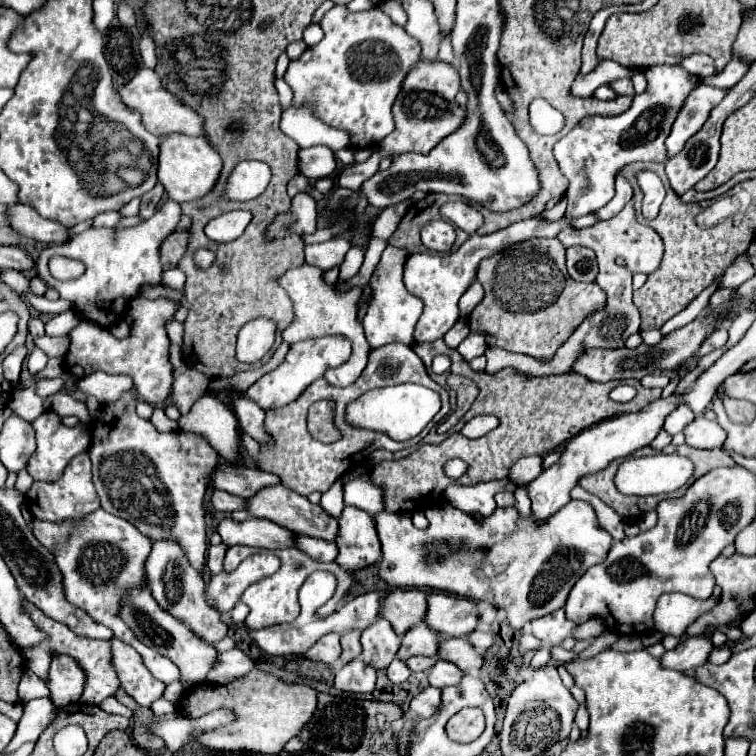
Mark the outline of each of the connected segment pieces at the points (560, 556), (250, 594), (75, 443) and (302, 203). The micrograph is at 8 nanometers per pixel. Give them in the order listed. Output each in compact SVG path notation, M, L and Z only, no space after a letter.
M570 501L560 511L556 511L546 521L536 521L532 515L522 519L516 507L496 509L492 515L476 521L472 515L448 505L438 503L426 509L426 517L430 521L428 529L420 531L412 525L408 513L378 513L376 525L382 543L382 563L380 577L392 587L420 587L420 589L394 589L386 601L382 603L380 617L386 617L398 635L404 635L410 627L418 625L426 617L428 609L428 591L422 587L448 591L454 595L462 595L472 601L488 601L498 609L504 609L508 615L508 623L512 629L522 629L524 623L544 617L552 611L564 607L566 597L574 583L592 567L606 559L612 537L606 529L598 525L596 513L588 501Z
M300 549L276 551L276 555L278 555L280 561L282 561L280 569L278 569L274 575L262 577L260 581L252 583L252 585L246 587L246 591L242 593L242 603L246 603L248 609L250 609L250 613L248 613L246 621L244 621L244 625L246 625L248 629L264 629L264 627L270 627L270 625L294 621L294 619L300 615L298 589L302 587L302 583L306 581L306 577L308 577L310 573L318 571L318 569L326 569L326 571L336 573L336 577L338 577L338 589L336 589L334 597L332 597L326 605L322 605L322 607L316 611L316 615L318 615L318 617L328 617L330 613L336 611L338 603L342 601L342 597L346 595L346 591L348 591L350 585L352 585L352 575L350 575L350 573L346 573L338 563L322 563L322 561L314 561L312 557L308 557L308 555L306 555L304 551L300 551Z
M46 411L42 413L42 417L38 417L34 423L36 429L36 451L28 461L28 471L36 481L58 481L66 469L66 465L70 463L70 459L78 453L84 453L90 447L90 425L82 423L82 427L66 427L62 423L62 417L54 411Z
M298 193L294 199L294 209L290 209L290 217L292 217L292 229L290 233L298 233L298 235L306 235L306 233L314 233L316 231L316 201L310 193Z

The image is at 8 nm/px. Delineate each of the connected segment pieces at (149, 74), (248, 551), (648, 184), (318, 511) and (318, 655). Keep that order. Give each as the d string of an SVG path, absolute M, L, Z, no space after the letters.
M146 67L140 69L132 81L128 81L126 85L122 85L118 89L118 93L126 105L130 105L132 109L138 109L142 113L142 121L144 121L146 129L150 129L150 133L154 133L158 137L166 137L170 133L184 133L184 135L196 135L196 137L206 135L202 115L198 115L194 109L184 105L174 93L170 93L162 85L162 81L154 69L146 69Z
M234 545L234 547L230 547L228 553L226 553L226 559L224 559L224 571L226 571L226 573L234 571L248 555L252 555L252 553L256 553L256 551L258 551L258 549L246 547L246 545Z
M638 173L638 183L640 183L640 189L644 193L644 201L642 201L642 215L646 219L654 219L658 215L658 209L660 209L660 203L664 201L664 185L660 181L658 175L654 173Z
M276 485L270 489L262 489L262 493L258 493L258 497L248 499L250 501L250 513L254 517L262 517L262 519L270 519L286 529L294 529L300 535L308 535L308 537L318 537L324 541L336 541L338 535L338 519L328 515L320 505L312 505L306 497L294 493L292 489L284 487L284 485Z
M328 633L320 641L316 641L308 649L308 653L304 653L304 657L312 659L312 661L324 661L324 663L332 665L332 663L336 663L340 659L341 651L340 635Z

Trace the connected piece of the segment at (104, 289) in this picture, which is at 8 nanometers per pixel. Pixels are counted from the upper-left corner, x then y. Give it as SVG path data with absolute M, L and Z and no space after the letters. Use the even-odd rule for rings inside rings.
M166 201L158 207L148 221L126 227L126 229L98 229L92 227L80 235L74 235L70 241L60 245L46 247L36 261L38 277L44 279L50 287L60 293L60 299L72 303L72 309L102 329L110 329L118 321L124 319L124 313L134 297L140 295L142 285L158 285L162 281L162 265L160 265L160 247L168 235L174 233L180 221L180 203ZM68 253L72 259L80 259L86 265L86 273L72 281L54 281L48 271L48 259L52 255Z

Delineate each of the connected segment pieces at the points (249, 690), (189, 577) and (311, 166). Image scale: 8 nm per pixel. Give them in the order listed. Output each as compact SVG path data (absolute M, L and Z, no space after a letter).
M254 669L250 675L232 681L230 685L198 685L196 691L184 693L180 705L186 717L200 717L216 707L230 707L238 713L238 721L226 729L216 729L214 733L204 733L198 741L216 751L256 751L266 755L278 755L284 745L300 735L306 721L312 719L318 705L318 691L302 683L286 683L270 673Z
M172 539L152 541L152 551L146 559L144 569L146 569L146 575L150 579L148 583L150 583L152 595L162 605L162 609L166 609L168 613L186 621L190 625L190 629L194 629L206 641L214 643L214 641L220 641L226 637L228 625L220 619L220 613L214 613L214 609L210 609L206 605L204 597L202 597L202 593L206 589L202 573L190 565L180 543L176 543Z
M322 145L300 149L298 153L298 169L308 179L322 179L336 171L338 161L334 157L334 151Z

